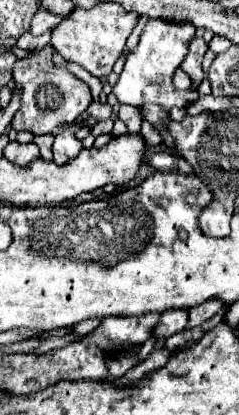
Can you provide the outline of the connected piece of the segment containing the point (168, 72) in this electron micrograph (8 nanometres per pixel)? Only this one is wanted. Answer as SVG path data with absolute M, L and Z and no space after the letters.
M161 18L149 20L137 48L127 56L123 72L119 74L119 82L113 88L113 94L117 96L119 104L129 104L139 108L145 102L153 102L165 110L171 110L173 106L187 108L189 104L197 102L199 98L197 92L179 92L171 84L173 72L183 62L185 50L189 46L189 38L193 36L195 36L195 26L191 22L175 22Z

